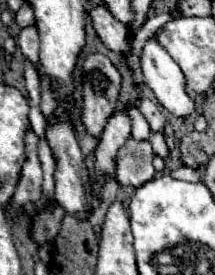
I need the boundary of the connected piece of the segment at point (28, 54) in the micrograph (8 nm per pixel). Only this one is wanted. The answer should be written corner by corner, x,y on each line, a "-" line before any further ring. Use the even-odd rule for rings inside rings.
26,26
26,28
20,30
20,34
18,34
18,48
20,48
24,60
28,60
28,62
36,68
36,74
38,74
38,80
40,80
40,82
52,80
52,78
48,78
46,74
40,72
40,56
38,56
40,38
38,38
36,26

